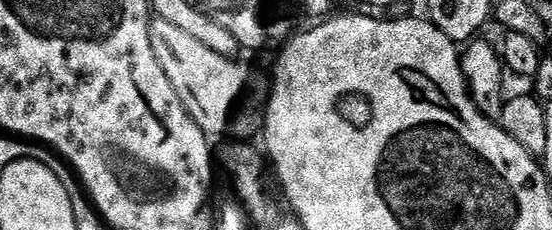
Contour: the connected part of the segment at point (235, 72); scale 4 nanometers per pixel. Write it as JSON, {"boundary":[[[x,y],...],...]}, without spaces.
{"boundary":[[[157,16],[150,21],[150,47],[154,47],[154,55],[158,63],[162,63],[162,71],[166,71],[166,79],[170,79],[170,87],[174,87],[182,107],[186,107],[190,119],[198,123],[205,135],[247,138],[244,136],[248,133],[248,124],[262,113],[261,102],[259,105],[252,94],[250,66],[243,65],[240,59],[218,55],[218,51],[210,51],[210,47],[202,47],[198,39],[185,35]]]}

